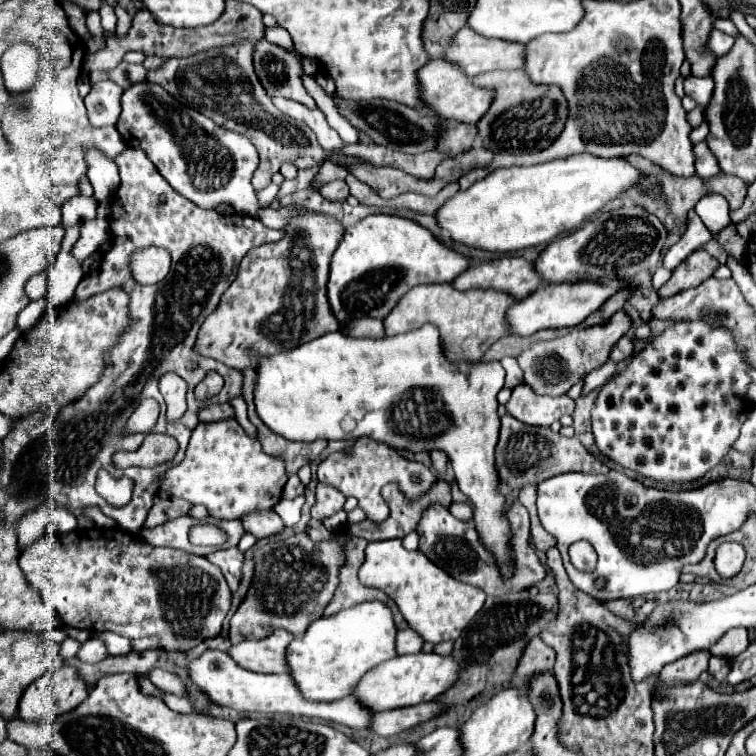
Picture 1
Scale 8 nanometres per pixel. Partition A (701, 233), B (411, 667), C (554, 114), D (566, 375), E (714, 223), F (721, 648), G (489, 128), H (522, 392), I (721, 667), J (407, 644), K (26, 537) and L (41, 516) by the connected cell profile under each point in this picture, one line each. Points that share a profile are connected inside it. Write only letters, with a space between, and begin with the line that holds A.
A
B
C G
D
E
F
H
I
J
K L

